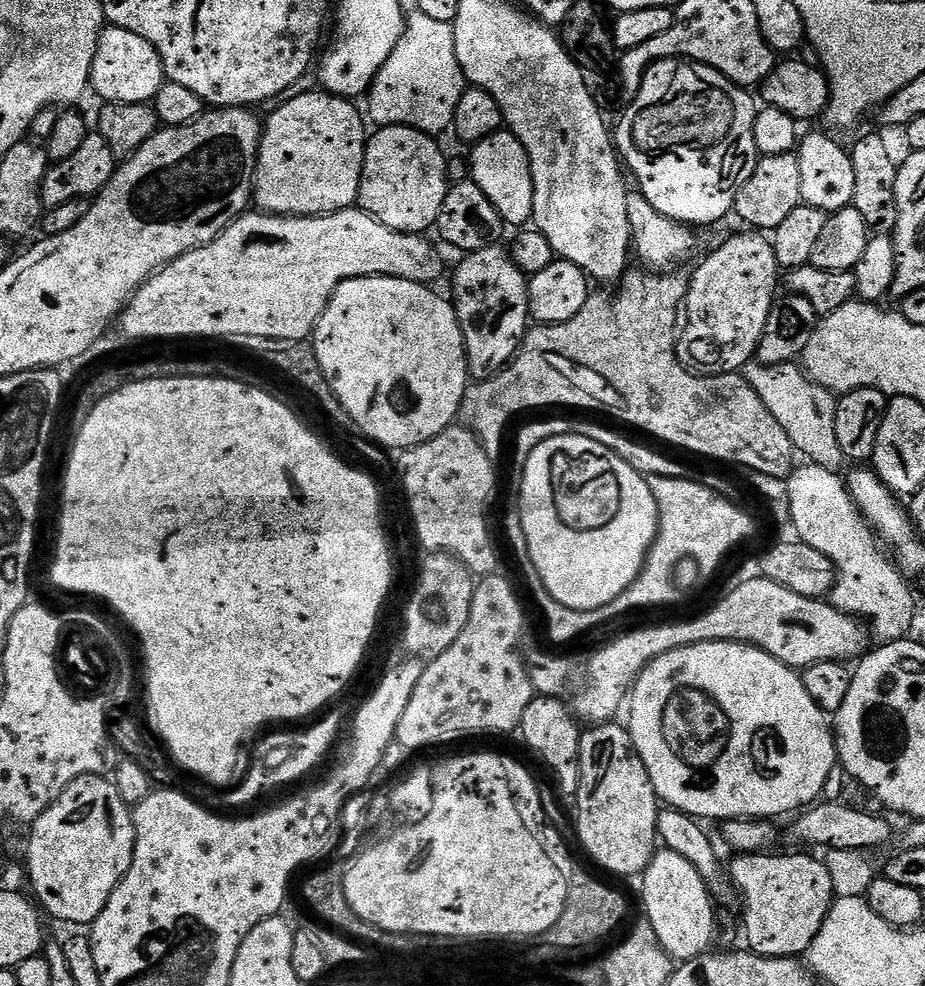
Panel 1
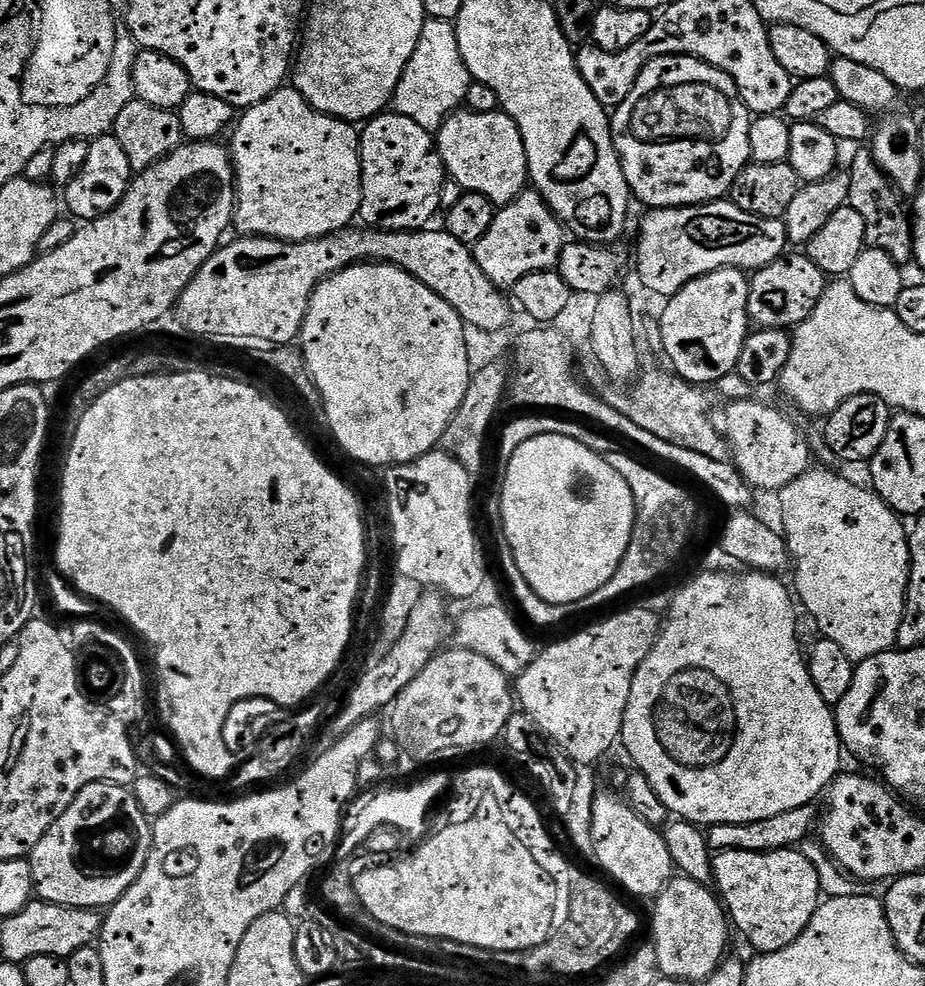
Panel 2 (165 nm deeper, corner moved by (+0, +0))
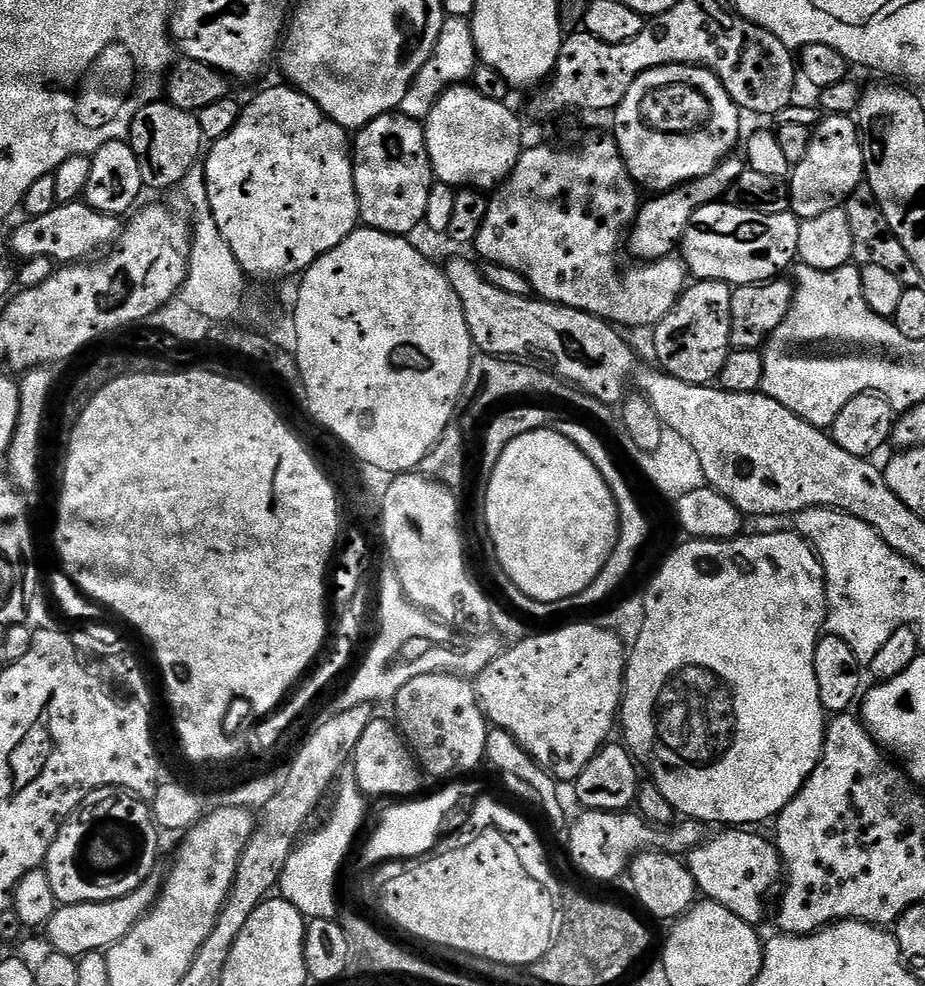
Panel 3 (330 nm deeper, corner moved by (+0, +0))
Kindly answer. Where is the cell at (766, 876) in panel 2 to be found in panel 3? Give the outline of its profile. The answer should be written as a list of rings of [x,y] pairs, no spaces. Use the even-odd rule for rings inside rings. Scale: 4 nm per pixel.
[[[720,830],[686,857],[690,874],[699,895],[726,906],[730,914],[738,914],[742,922],[756,926],[764,916],[764,899],[768,891],[782,880],[780,852],[771,839],[763,840],[752,830]]]

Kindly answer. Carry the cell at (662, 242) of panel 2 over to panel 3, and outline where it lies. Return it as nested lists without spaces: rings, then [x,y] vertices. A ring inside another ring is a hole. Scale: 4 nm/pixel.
[[[727,202],[707,204],[690,218],[678,252],[684,267],[696,280],[723,280],[733,286],[764,284],[793,267],[800,222],[790,210],[782,214],[758,214]]]

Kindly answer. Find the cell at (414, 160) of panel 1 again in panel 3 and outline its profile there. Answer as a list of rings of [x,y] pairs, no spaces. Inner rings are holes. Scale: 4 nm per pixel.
[[[399,114],[374,118],[374,122],[370,122],[355,133],[352,169],[354,170],[354,186],[360,203],[360,219],[367,227],[389,232],[391,236],[407,237],[412,234],[408,232],[424,224],[426,201],[430,198],[434,177],[421,121]]]

